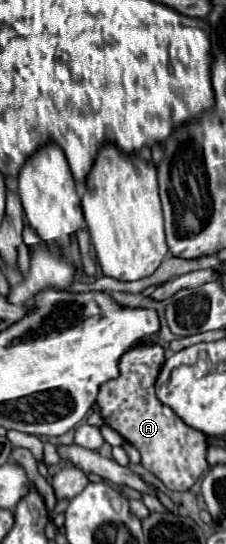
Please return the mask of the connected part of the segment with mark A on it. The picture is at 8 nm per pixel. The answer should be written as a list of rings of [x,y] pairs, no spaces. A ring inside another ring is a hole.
[[[155,340],[129,348],[129,352],[125,352],[125,356],[119,360],[119,376],[101,384],[97,404],[101,408],[99,412],[103,422],[139,450],[143,468],[155,474],[169,490],[185,492],[209,466],[205,460],[207,436],[187,426],[169,406],[157,400],[155,380],[163,362],[165,350]]]

